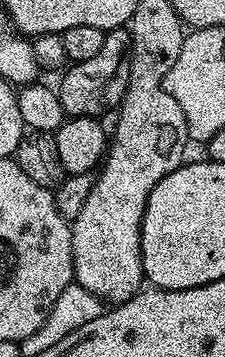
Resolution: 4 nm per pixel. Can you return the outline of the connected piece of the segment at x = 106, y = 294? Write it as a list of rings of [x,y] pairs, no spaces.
[[[134,17],[127,24],[133,42],[131,69],[129,84],[116,112],[117,128],[112,128],[111,142],[103,166],[93,180],[91,197],[87,197],[79,217],[71,221],[73,278],[109,305],[126,303],[142,290],[145,270],[141,260],[141,226],[147,201],[151,189],[186,162],[185,146],[191,143],[183,109],[161,87],[163,77],[167,77],[179,57],[179,49],[183,49],[186,28],[176,17],[141,18]]]

